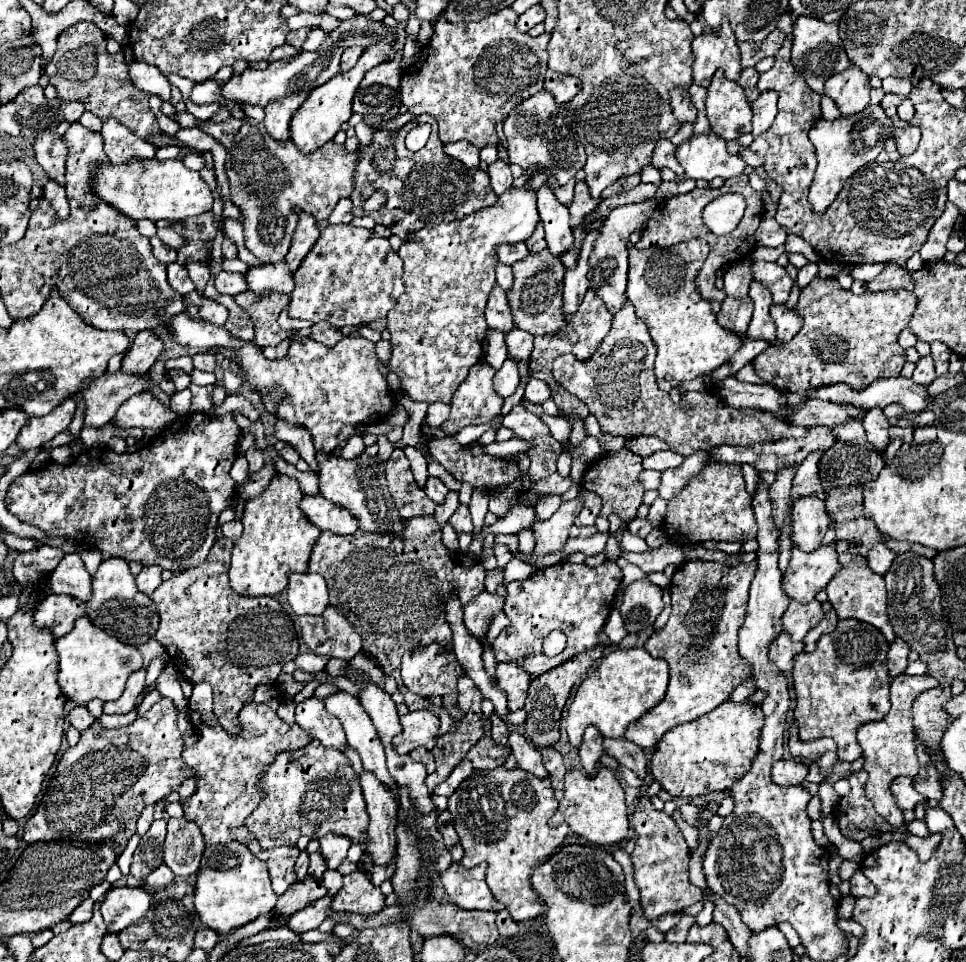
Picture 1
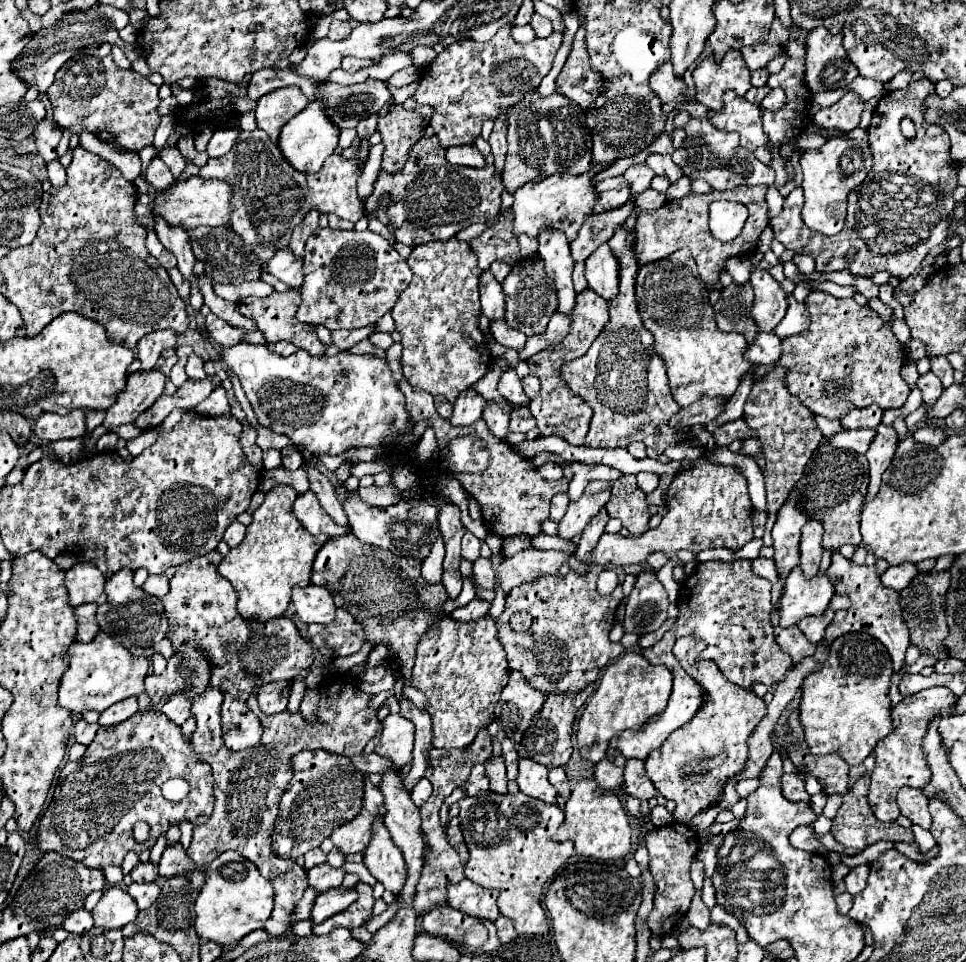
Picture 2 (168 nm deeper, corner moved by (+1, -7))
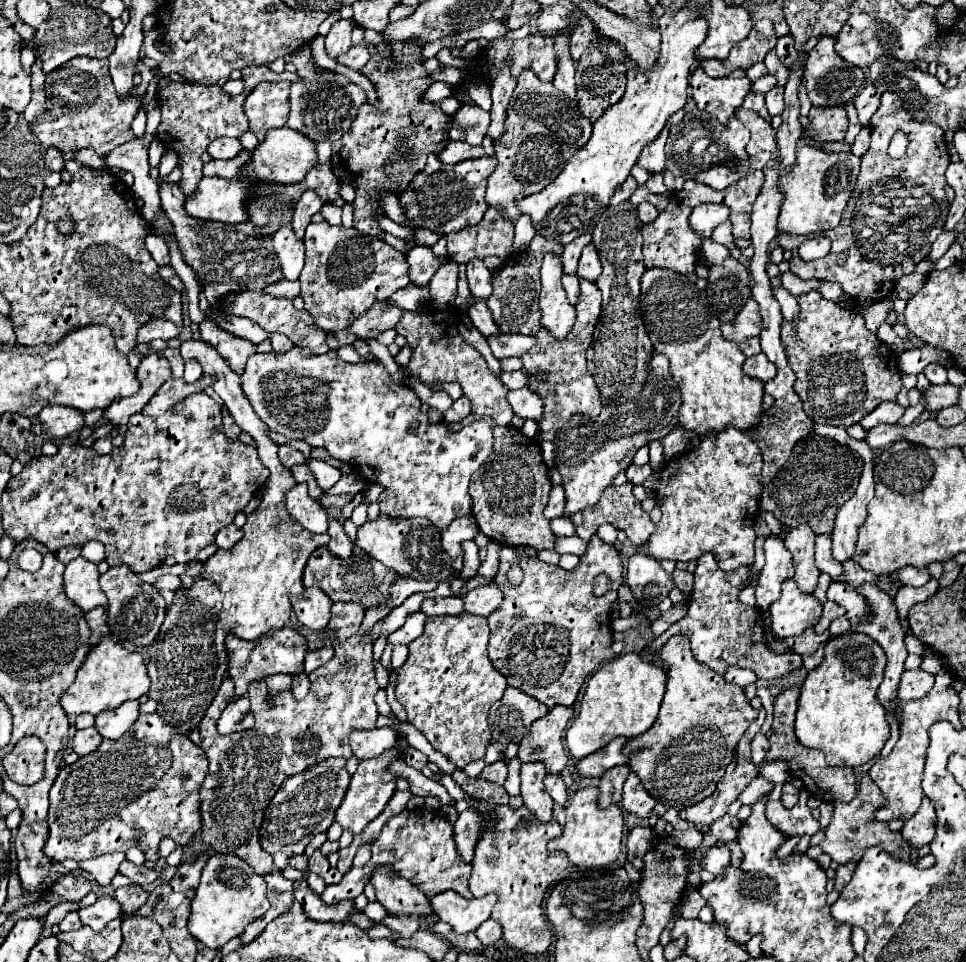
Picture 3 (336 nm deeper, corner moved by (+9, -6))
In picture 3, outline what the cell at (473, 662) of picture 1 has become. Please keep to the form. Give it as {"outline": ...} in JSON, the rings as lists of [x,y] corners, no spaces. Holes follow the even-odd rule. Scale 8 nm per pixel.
{"outline":[[[463,516],[463,518],[455,518],[455,522],[451,522],[451,526],[447,526],[447,530],[441,532],[441,542],[443,542],[443,550],[451,556],[451,568],[455,572],[461,570],[463,566],[463,558],[461,558],[461,542],[463,540],[473,540],[473,536],[479,532],[477,522],[473,516]]]}

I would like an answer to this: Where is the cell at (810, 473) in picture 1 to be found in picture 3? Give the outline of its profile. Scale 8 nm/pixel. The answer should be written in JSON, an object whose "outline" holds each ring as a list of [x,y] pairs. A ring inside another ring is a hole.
{"outline":[[[781,528],[781,534],[771,534],[765,540],[765,566],[757,580],[757,606],[767,608],[779,598],[781,582],[793,576],[793,560],[791,552],[785,548],[785,536],[789,528]]]}

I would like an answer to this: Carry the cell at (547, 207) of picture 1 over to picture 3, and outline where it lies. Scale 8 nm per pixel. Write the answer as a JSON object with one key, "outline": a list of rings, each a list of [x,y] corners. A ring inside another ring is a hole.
{"outline":[[[547,252],[541,268],[541,284],[543,284],[539,296],[539,306],[543,312],[541,324],[559,340],[569,334],[575,322],[575,308],[567,302],[561,276],[563,276],[561,258],[553,252]]]}

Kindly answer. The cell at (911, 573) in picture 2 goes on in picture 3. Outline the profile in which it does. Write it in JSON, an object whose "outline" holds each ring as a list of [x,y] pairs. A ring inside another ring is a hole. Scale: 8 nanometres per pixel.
{"outline":[[[903,566],[903,570],[897,570],[897,580],[903,584],[903,586],[923,586],[927,584],[927,580],[931,578],[927,570],[919,570],[919,568],[909,568],[909,566]]]}

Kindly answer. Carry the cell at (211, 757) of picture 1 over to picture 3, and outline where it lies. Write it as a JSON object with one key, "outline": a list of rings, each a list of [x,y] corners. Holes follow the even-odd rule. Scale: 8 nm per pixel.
{"outline":[[[401,578],[391,586],[391,596],[387,600],[385,608],[371,608],[367,612],[367,616],[363,618],[361,630],[357,636],[349,638],[345,644],[335,644],[335,656],[333,660],[329,660],[327,664],[323,664],[321,668],[317,668],[315,672],[309,674],[311,680],[311,690],[303,700],[293,700],[291,692],[283,692],[275,698],[275,702],[271,706],[265,704],[265,694],[267,694],[267,686],[265,680],[255,680],[249,684],[249,700],[251,700],[251,712],[255,716],[255,726],[251,730],[247,730],[241,736],[221,736],[217,734],[217,720],[221,716],[221,710],[229,704],[229,700],[233,698],[233,682],[231,678],[225,678],[217,696],[213,698],[211,706],[207,708],[201,724],[199,724],[199,734],[201,734],[201,748],[209,758],[209,770],[207,776],[201,784],[201,818],[203,818],[203,828],[201,828],[201,842],[215,854],[223,852],[223,854],[235,854],[239,858],[243,858],[259,876],[263,876],[267,880],[267,898],[271,902],[269,912],[261,918],[251,922],[251,926],[247,926],[247,930],[243,932],[241,940],[243,944],[251,942],[253,938],[257,938],[261,934],[261,930],[275,920],[275,916],[287,914],[287,910],[291,910],[295,896],[293,896],[293,880],[287,880],[281,872],[273,870],[273,858],[261,850],[259,844],[259,830],[261,830],[261,822],[263,822],[263,812],[269,806],[271,798],[275,796],[275,792],[279,790],[281,782],[287,780],[293,774],[299,774],[303,770],[307,770],[309,766],[313,766],[315,762],[323,760],[323,758],[351,758],[351,746],[349,746],[349,734],[351,730],[371,730],[375,728],[375,720],[377,720],[377,704],[373,702],[379,686],[375,682],[375,672],[373,672],[373,664],[371,664],[371,640],[361,640],[361,634],[367,632],[377,620],[385,618],[387,612],[395,606],[399,606],[407,596],[417,594],[417,592],[427,592],[427,590],[435,590],[437,582],[429,582],[429,580],[417,580],[417,578]]]}

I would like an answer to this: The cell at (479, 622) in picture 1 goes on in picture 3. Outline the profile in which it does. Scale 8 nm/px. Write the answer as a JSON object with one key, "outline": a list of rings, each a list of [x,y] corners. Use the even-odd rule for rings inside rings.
{"outline":[[[449,596],[449,598],[435,598],[435,600],[425,600],[421,610],[427,616],[455,616],[463,612],[463,598],[459,596]]]}

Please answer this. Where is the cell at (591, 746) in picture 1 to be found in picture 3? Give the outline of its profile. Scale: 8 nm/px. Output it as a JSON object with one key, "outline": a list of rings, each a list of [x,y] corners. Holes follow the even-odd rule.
{"outline":[[[615,766],[599,778],[599,798],[597,798],[597,802],[599,802],[601,808],[605,808],[609,804],[617,804],[621,800],[621,788],[623,788],[627,774],[629,774],[629,766]]]}

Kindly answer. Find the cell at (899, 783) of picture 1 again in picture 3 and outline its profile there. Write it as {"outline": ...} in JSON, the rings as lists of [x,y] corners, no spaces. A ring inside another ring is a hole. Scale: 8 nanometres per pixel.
{"outline":[[[923,796],[919,810],[909,820],[903,822],[901,836],[915,848],[929,844],[933,840],[933,836],[935,836],[935,810],[933,810],[927,796]]]}

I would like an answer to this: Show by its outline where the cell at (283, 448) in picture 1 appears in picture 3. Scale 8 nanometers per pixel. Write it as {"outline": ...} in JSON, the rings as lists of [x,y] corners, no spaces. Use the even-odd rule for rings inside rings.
{"outline":[[[279,446],[279,460],[287,468],[293,468],[295,464],[303,464],[305,462],[303,454],[299,450],[291,448],[291,446]]]}

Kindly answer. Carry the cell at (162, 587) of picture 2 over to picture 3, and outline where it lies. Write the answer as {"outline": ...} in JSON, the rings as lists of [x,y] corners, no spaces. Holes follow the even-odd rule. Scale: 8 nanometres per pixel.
{"outline":[[[167,574],[167,576],[159,576],[153,586],[155,586],[157,590],[173,590],[173,592],[175,592],[175,590],[179,588],[179,584],[181,584],[181,582],[179,582],[179,576]]]}

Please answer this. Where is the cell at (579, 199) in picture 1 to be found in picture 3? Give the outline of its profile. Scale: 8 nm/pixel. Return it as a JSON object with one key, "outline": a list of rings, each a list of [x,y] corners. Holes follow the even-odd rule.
{"outline":[[[629,176],[629,178],[623,182],[623,186],[619,186],[619,190],[611,196],[609,206],[617,206],[617,204],[621,204],[623,200],[629,200],[629,196],[635,192],[635,188],[637,188],[637,182],[635,182],[633,176]]]}

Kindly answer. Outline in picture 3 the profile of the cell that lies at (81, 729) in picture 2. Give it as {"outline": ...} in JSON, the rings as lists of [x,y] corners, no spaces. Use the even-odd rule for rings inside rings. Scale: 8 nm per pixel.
{"outline":[[[95,726],[85,728],[85,730],[77,730],[73,736],[73,752],[77,752],[79,756],[85,756],[89,752],[93,752],[101,742],[101,734],[97,732]]]}

